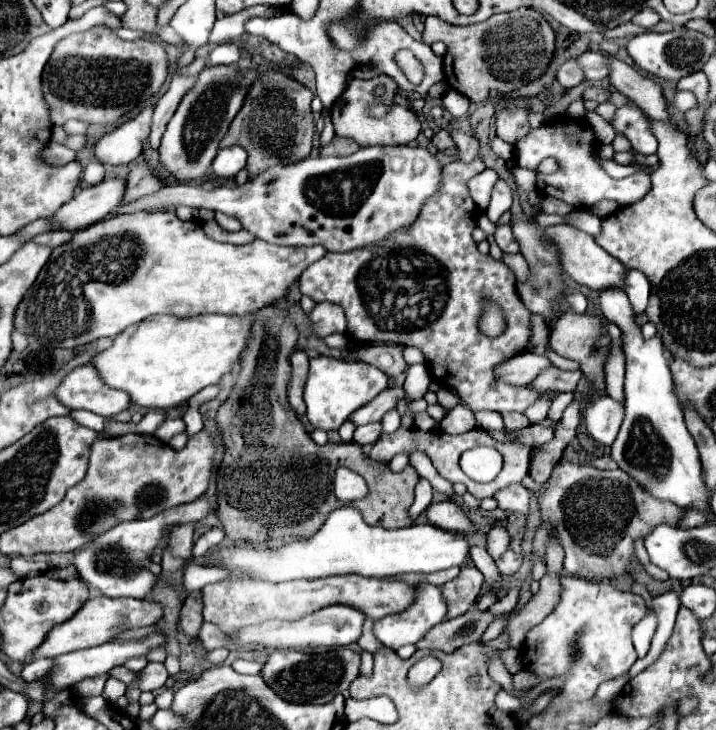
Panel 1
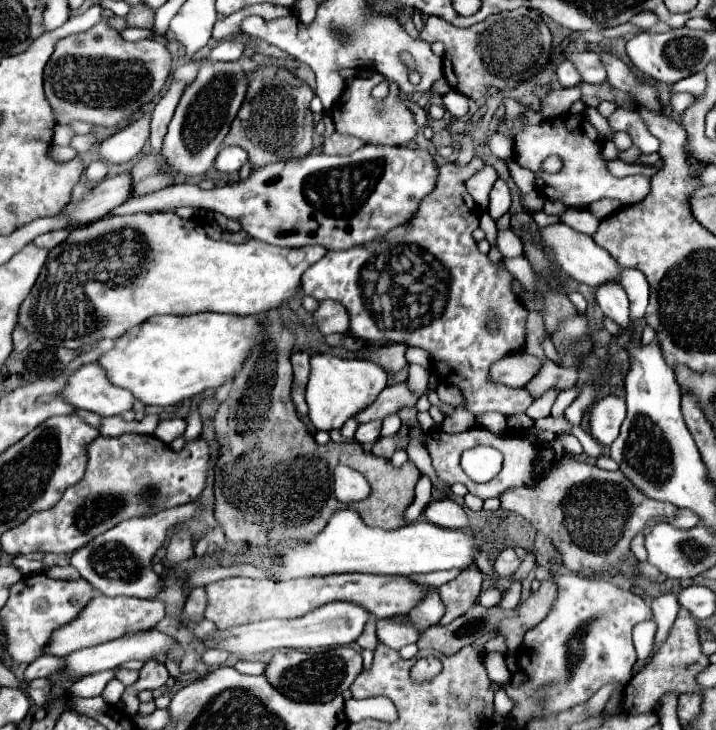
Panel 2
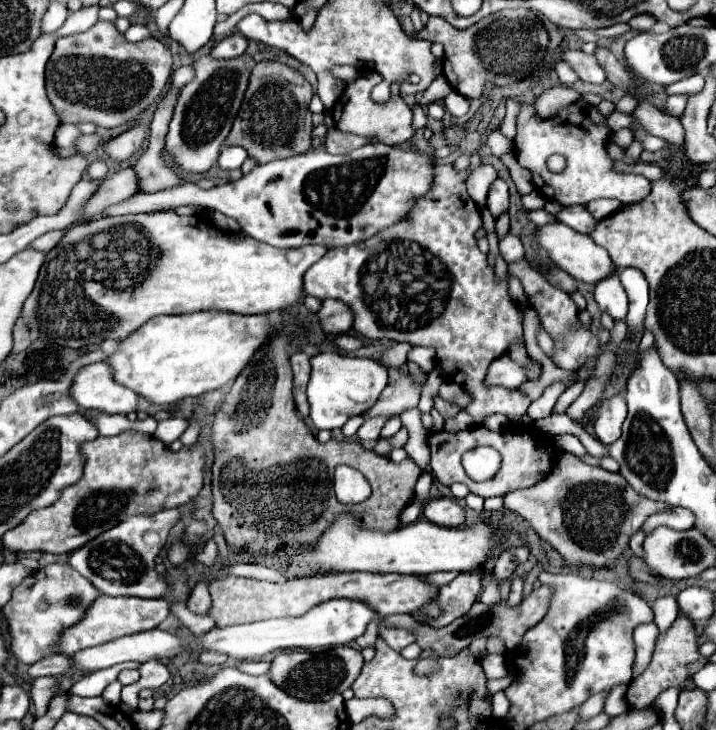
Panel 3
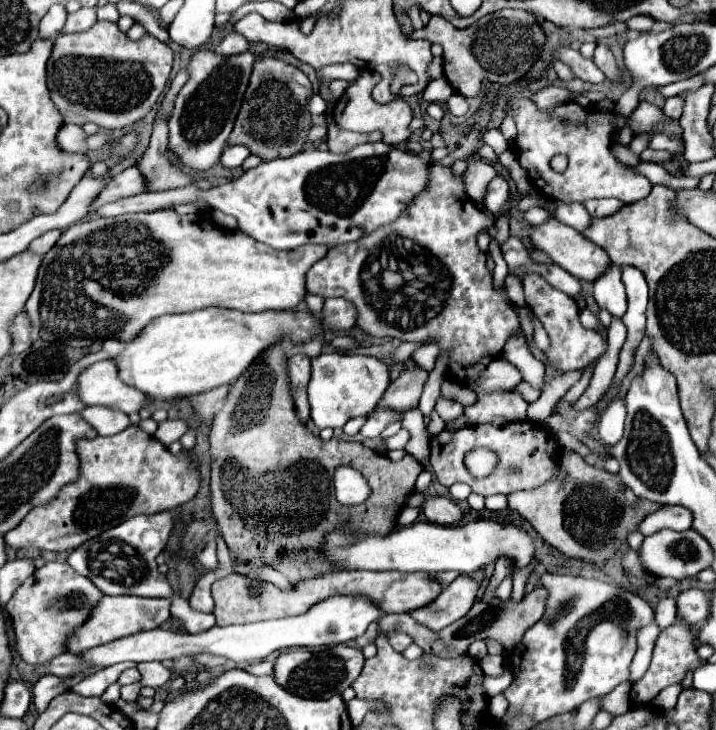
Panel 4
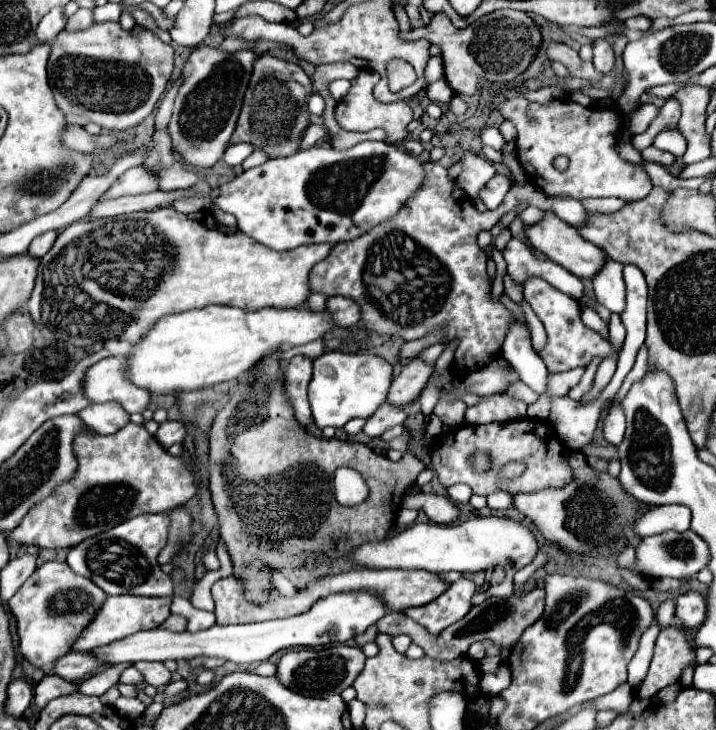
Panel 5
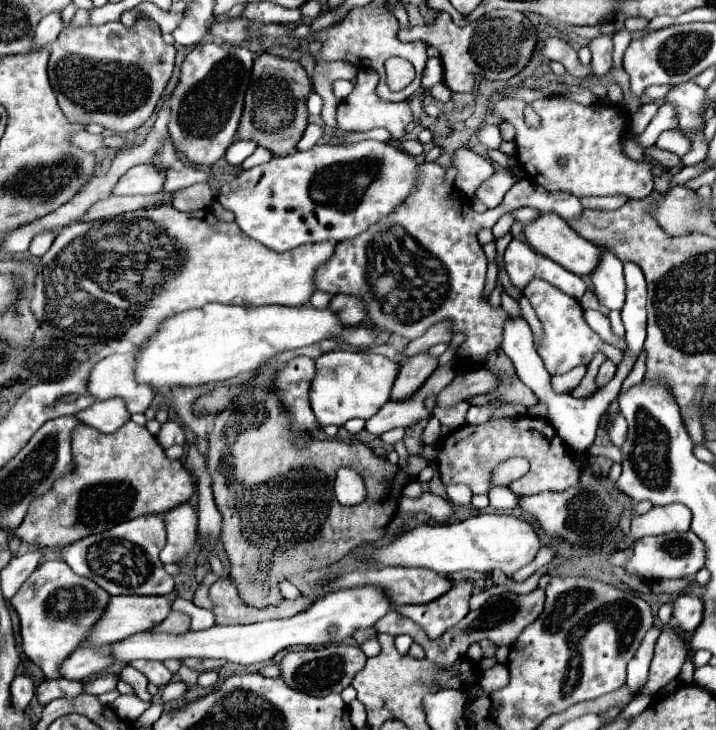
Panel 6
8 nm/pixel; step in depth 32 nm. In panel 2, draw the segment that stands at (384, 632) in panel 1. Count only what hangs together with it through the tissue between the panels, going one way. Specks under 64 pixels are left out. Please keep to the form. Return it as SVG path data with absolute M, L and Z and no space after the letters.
M428 588L424 592L424 598L420 604L416 604L408 614L404 614L404 620L394 620L394 618L382 618L376 622L376 636L382 644L399 651L406 644L418 642L418 636L440 622L444 616L446 606L440 600L438 588Z

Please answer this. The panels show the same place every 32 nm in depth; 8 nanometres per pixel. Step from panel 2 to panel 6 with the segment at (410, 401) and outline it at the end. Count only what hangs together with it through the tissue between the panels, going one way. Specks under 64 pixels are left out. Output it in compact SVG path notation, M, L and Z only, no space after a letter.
M426 352L408 358L392 386L390 400L408 400L414 392L418 392L418 388L434 374L436 362L438 360L430 358Z

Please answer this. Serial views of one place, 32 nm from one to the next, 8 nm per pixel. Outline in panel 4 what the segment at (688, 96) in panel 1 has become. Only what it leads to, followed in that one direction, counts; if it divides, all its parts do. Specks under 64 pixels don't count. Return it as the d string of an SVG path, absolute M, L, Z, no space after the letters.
M672 96L672 98L668 98L668 100L666 100L666 104L664 104L662 112L664 112L664 116L678 120L678 118L680 118L680 114L682 114L682 108L684 108L684 100L682 100L680 96Z

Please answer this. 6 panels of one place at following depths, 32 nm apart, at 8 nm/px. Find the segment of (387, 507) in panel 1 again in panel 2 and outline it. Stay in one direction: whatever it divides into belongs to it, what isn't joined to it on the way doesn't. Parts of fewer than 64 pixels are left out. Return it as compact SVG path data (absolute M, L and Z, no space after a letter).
M276 310L258 314L258 320L262 320L258 344L250 350L246 364L236 374L228 398L220 404L214 416L216 438L222 450L220 460L214 468L214 496L216 496L214 516L220 522L226 538L234 544L248 542L252 546L272 546L278 540L302 540L302 542L312 540L324 528L332 512L346 508L344 502L338 502L332 492L332 474L338 464L358 470L372 488L368 498L350 504L350 508L360 512L366 524L386 530L406 526L408 522L404 518L404 512L414 500L414 486L420 478L418 468L412 462L406 462L402 468L396 470L388 460L366 454L358 442L342 442L342 444L328 442L324 446L316 444L312 434L306 430L304 422L296 416L294 404L290 400L290 384L292 384L290 354L296 342L296 334L280 320Z

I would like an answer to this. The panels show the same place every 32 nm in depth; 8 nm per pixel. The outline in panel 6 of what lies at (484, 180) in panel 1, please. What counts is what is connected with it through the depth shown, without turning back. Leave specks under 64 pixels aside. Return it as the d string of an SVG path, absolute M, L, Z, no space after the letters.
M462 148L454 154L454 166L458 168L458 176L454 180L454 186L470 198L474 196L478 186L494 174L492 162L478 156L476 152L472 152L468 148Z

